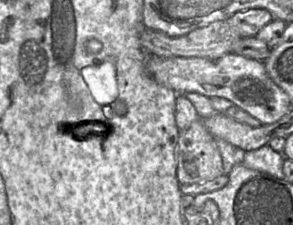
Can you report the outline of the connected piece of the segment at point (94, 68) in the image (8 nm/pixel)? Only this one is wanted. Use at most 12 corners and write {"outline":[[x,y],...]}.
{"outline":[[104,61],[81,70],[93,98],[118,95],[116,69]]}

